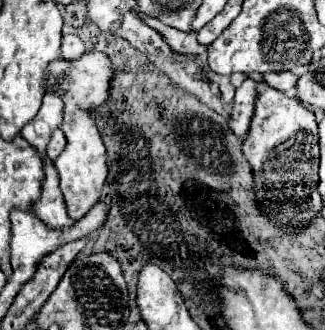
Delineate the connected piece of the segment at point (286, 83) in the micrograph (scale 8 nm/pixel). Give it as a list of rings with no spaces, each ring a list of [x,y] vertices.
[[[278,72],[278,74],[262,74],[264,82],[280,92],[288,92],[294,88],[294,82],[298,80],[298,76],[290,74],[290,72]]]

